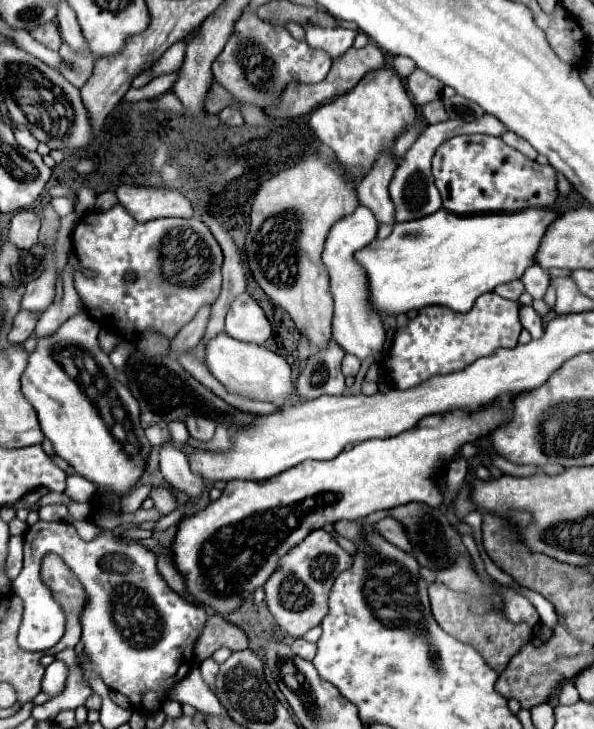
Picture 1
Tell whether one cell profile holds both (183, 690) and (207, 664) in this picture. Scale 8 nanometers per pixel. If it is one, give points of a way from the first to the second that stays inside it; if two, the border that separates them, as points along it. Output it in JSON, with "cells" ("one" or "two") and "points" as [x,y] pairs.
{"cells":"two","points":[[197,666],[200,670],[204,683],[206,683],[206,685],[208,685],[209,687],[209,690],[211,690],[211,692],[214,693]]}

